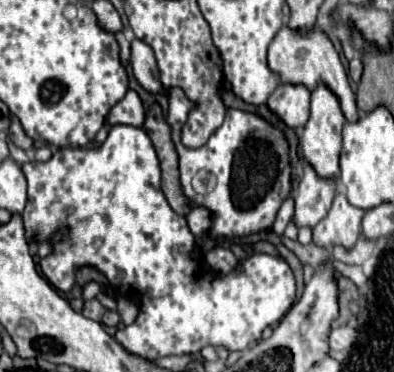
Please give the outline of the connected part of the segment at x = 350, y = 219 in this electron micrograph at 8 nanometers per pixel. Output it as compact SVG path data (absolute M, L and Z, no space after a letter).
M343 190L335 196L331 210L327 216L313 228L313 242L317 246L335 246L343 244L351 248L361 234L361 218L363 210L351 206L343 194Z

